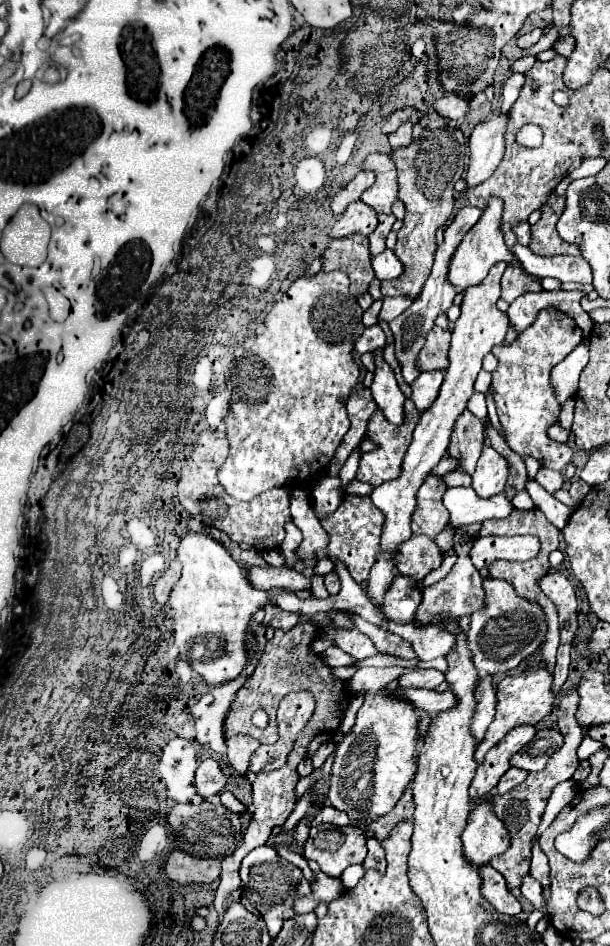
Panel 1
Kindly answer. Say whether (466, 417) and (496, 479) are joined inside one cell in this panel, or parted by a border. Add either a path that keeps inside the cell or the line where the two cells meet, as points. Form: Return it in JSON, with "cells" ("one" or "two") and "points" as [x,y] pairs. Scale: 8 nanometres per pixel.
{"cells":"two","points":[[472,476],[474,474],[478,459],[480,458],[480,455],[482,454],[483,448],[485,447],[486,443]]}

